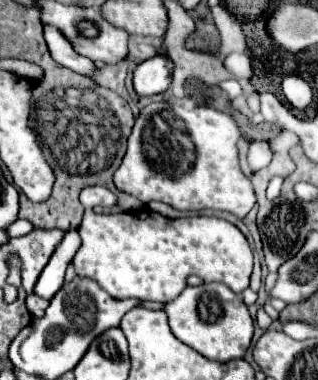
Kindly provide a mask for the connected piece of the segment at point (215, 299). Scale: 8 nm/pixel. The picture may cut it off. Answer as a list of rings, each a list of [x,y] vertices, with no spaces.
[[[223,283],[187,287],[177,299],[165,305],[165,313],[169,317],[173,335],[211,361],[225,363],[243,357],[253,337],[253,319],[249,315],[247,305],[243,303],[241,295],[233,293]]]

